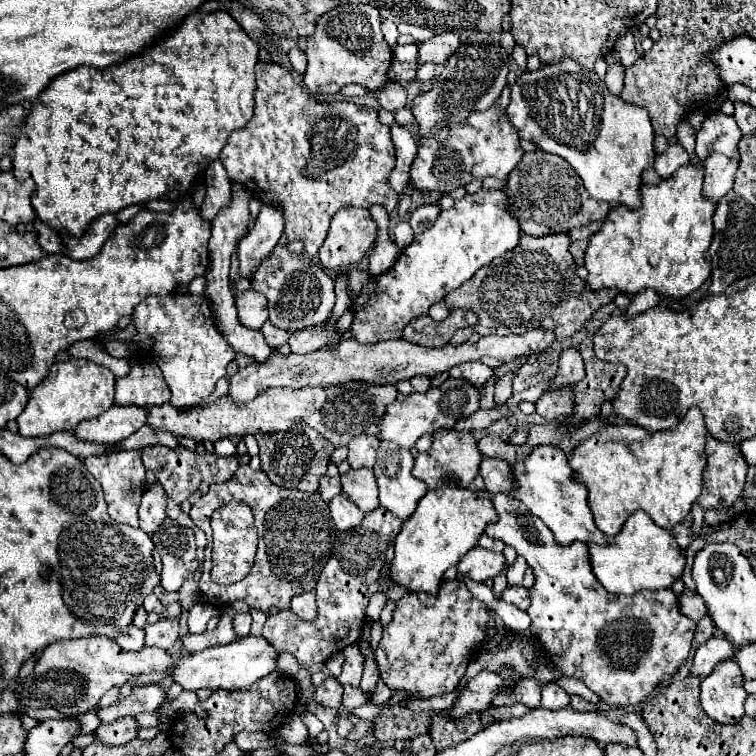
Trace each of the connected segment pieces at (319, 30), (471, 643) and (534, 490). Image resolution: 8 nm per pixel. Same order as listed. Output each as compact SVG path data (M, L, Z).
M347 4L323 14L303 48L309 64L305 86L311 94L337 94L347 84L363 84L369 90L379 90L391 66L391 48L381 34L381 16L375 6Z
M445 580L445 582L441 584L441 588L439 588L439 596L437 596L437 598L433 598L433 596L429 596L429 594L415 594L415 592L405 594L405 596L397 602L397 608L395 608L395 612L393 612L393 620L383 628L383 638L381 638L379 646L375 648L375 662L377 662L377 666L379 666L381 680L383 680L391 690L401 690L401 692L407 692L407 694L411 694L411 696L415 696L415 698L431 698L431 696L437 696L437 694L453 692L455 686L459 684L459 680L465 676L465 668L467 668L467 664L469 664L469 660L471 660L471 656L473 656L473 650L477 650L477 648L485 642L485 638L487 638L487 620L489 620L489 608L487 608L487 604L481 602L479 598L475 598L475 596L469 592L469 588L467 588L461 580Z
M535 446L523 462L513 466L513 474L519 484L519 488L513 492L513 498L521 500L537 518L543 520L559 544L567 546L575 540L585 544L605 544L605 536L595 526L593 514L587 506L587 488L571 480L573 470L569 466L569 458L559 446Z

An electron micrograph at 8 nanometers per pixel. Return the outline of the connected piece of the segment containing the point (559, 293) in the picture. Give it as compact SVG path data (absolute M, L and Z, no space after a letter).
M523 234L517 248L479 268L471 280L447 294L443 304L449 310L473 310L479 316L479 322L467 330L481 336L525 334L527 330L541 328L555 330L557 340L569 338L597 308L609 304L619 294L617 290L583 292L583 282L575 276L575 262L569 254L569 244L571 240L567 234L551 234L543 238Z

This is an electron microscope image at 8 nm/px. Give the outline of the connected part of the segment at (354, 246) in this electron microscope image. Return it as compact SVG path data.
M355 206L343 208L331 220L331 228L319 250L319 260L325 268L359 264L375 246L375 238L377 226L369 210Z

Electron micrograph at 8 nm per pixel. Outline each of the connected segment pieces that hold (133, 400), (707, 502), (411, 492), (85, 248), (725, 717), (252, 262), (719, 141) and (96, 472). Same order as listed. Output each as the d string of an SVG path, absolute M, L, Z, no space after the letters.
M135 362L131 372L115 382L115 404L151 408L169 402L171 390L155 362Z
M715 436L707 438L705 452L707 452L707 466L703 472L703 486L701 486L701 494L695 502L703 510L729 510L735 504L735 500L739 500L743 496L747 462L745 462L739 446L719 442Z
M381 442L377 464L373 468L377 484L379 484L379 502L385 510L393 512L401 520L407 520L413 514L419 498L427 492L427 484L413 478L411 468L413 468L413 456L409 450L401 450L395 442Z
M103 214L103 218L97 218L95 222L91 222L91 226L85 230L85 234L81 238L67 236L65 232L61 232L63 242L67 246L67 256L71 256L75 260L93 258L95 254L99 254L101 246L107 242L107 238L113 234L115 228L117 228L117 216Z
M733 660L719 662L701 682L701 706L707 716L721 724L735 724L743 718L745 698L743 674Z
M263 206L255 226L239 242L239 266L243 278L253 278L255 270L261 266L263 258L271 256L271 250L277 246L283 234L283 214L273 206Z
M721 112L709 116L701 130L697 132L697 156L701 160L705 160L709 154L719 152L725 154L727 158L735 158L739 160L739 138L741 138L741 130L735 122L733 116L725 116Z
M141 450L111 452L111 454L105 454L105 456L91 456L91 458L85 458L85 466L103 486L105 500L109 504L109 516L115 522L123 522L123 524L129 524L129 526L137 528L139 526L137 510L139 510L143 490L147 488L145 466L141 462Z

